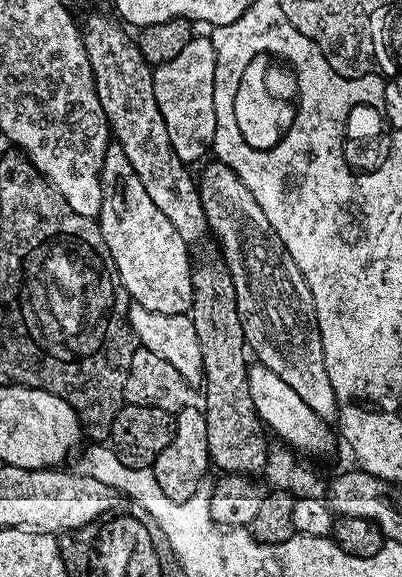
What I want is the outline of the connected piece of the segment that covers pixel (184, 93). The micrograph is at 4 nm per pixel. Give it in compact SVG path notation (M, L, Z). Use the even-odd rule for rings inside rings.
M192 36L191 41L169 63L154 70L153 91L157 95L157 107L165 127L169 131L169 143L177 151L177 159L185 163L202 162L215 144L217 115L213 107L213 87L215 86L215 48L210 36Z

